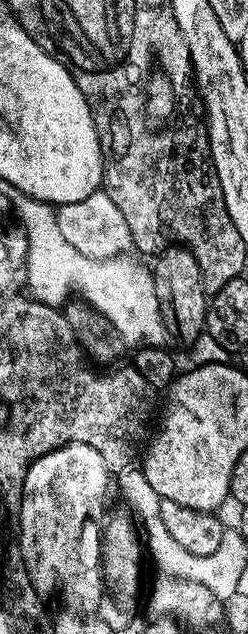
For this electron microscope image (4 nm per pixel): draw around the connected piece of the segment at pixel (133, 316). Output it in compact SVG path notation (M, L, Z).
M34 202L34 218L24 222L26 232L26 286L35 299L49 306L61 307L77 296L95 306L120 332L127 347L166 346L166 325L156 300L154 275L151 269L141 266L134 256L94 259L78 252L64 240L57 223L55 207L48 202Z

